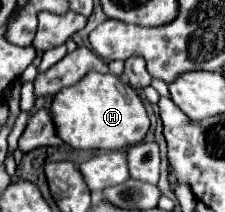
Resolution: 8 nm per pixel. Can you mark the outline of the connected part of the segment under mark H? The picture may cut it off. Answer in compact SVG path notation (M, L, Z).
M89 72L75 86L63 88L51 104L57 136L79 150L121 150L139 144L149 130L149 116L137 92L115 74Z

